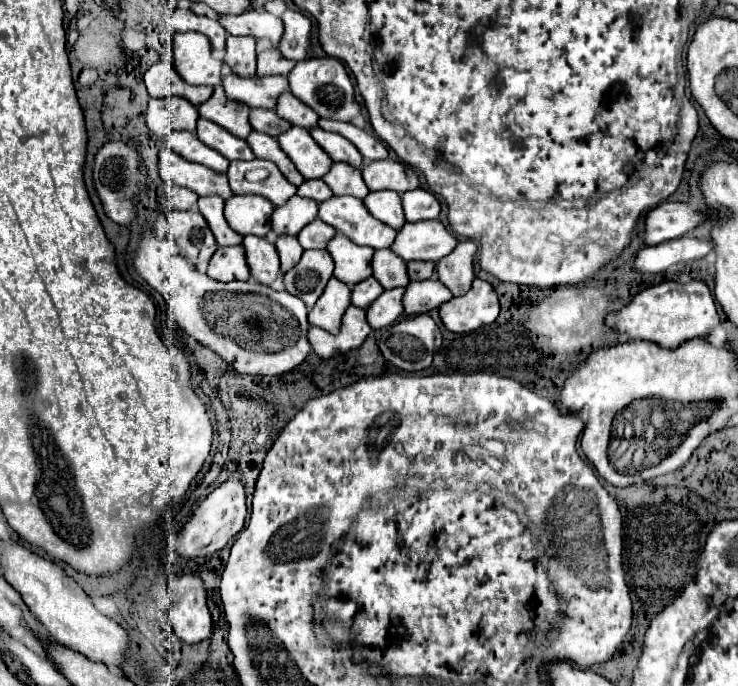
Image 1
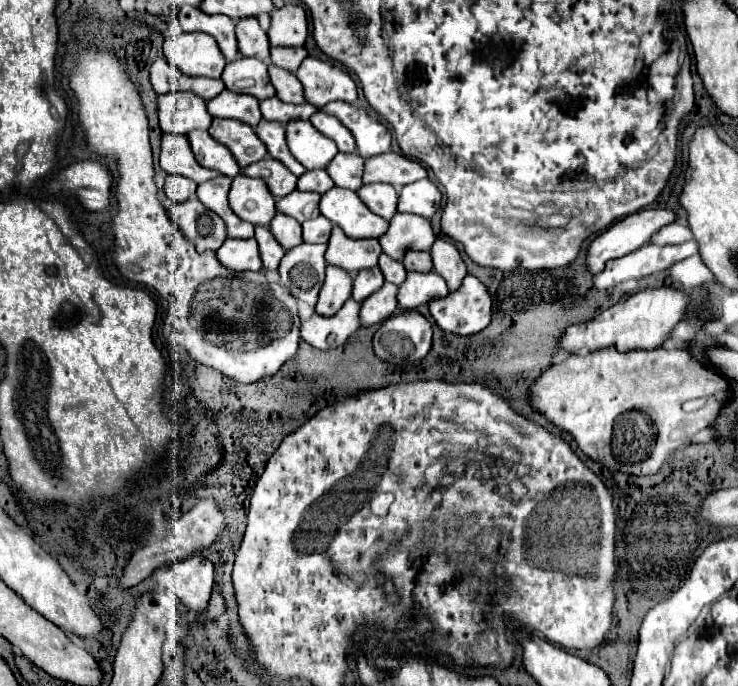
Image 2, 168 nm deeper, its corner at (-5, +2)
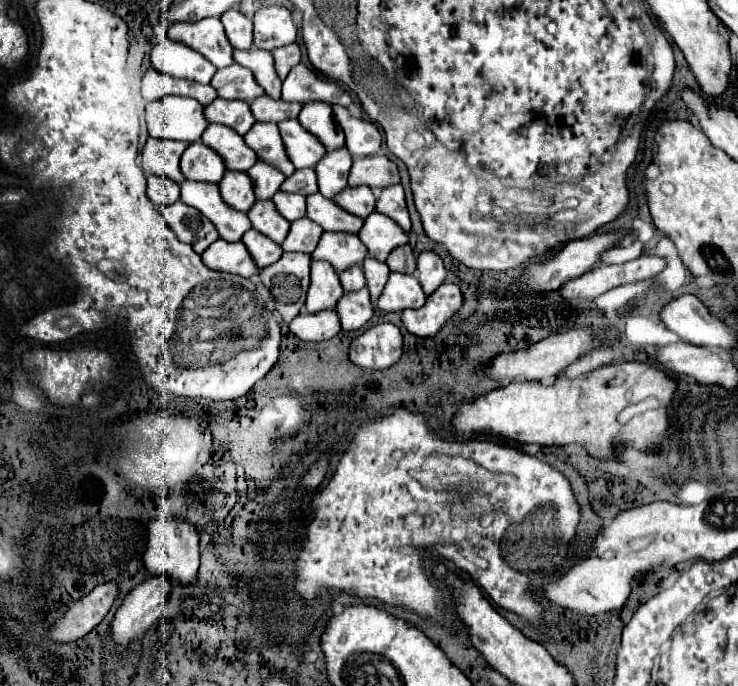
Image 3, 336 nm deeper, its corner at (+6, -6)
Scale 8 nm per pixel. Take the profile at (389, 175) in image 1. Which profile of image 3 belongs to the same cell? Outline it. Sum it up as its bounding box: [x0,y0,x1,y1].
[348,156,400,188]

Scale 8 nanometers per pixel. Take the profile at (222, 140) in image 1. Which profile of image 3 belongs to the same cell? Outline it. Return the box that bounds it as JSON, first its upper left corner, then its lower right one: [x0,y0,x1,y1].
[202,124,258,172]

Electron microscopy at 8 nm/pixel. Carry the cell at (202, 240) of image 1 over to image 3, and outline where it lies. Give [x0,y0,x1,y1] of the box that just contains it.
[160,200,220,254]

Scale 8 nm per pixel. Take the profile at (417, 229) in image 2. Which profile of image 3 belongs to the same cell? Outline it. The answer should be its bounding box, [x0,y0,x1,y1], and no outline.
[358,212,408,262]

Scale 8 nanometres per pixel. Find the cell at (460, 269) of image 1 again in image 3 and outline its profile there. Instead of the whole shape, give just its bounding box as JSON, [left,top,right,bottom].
[416,252,446,296]

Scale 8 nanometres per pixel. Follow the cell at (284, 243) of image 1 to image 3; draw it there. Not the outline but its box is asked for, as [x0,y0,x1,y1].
[248,200,290,244]

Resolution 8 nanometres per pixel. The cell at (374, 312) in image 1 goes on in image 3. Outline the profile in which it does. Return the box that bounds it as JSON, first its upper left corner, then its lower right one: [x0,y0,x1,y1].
[336,288,372,332]

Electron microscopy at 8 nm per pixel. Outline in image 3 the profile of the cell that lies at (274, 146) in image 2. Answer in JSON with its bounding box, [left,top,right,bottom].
[244,122,296,176]

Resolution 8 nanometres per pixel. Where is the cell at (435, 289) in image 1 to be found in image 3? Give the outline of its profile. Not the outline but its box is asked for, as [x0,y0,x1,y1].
[378,272,426,312]

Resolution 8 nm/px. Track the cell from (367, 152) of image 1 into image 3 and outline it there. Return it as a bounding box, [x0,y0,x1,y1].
[334,106,380,158]

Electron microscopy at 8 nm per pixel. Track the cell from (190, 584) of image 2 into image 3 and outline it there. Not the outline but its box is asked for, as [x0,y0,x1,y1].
[144,514,200,584]

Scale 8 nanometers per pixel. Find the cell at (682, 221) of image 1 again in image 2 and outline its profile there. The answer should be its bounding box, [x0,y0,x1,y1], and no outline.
[587,208,677,272]

